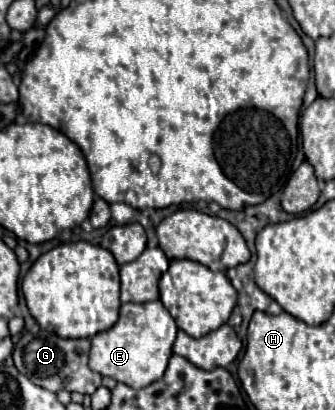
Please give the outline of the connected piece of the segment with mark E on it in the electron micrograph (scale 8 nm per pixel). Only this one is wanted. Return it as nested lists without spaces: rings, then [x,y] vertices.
[[[161,301],[125,303],[121,305],[119,321],[111,329],[101,331],[91,339],[89,369],[125,383],[131,389],[143,389],[163,377],[169,357],[173,355],[171,347],[175,335],[177,325]]]

